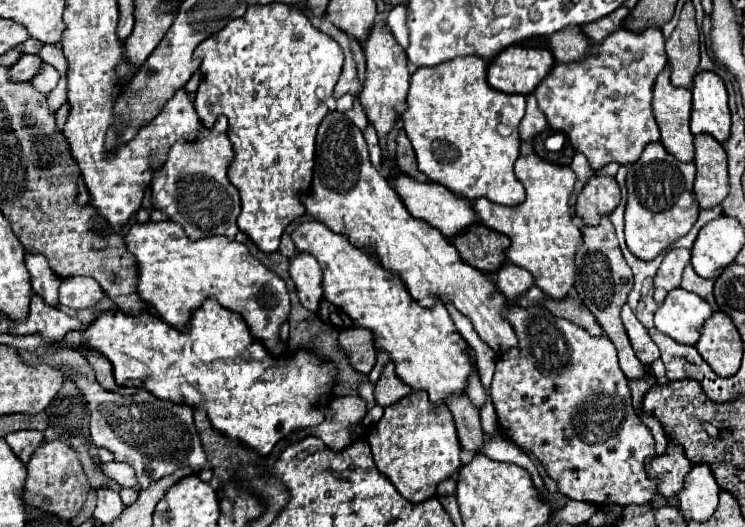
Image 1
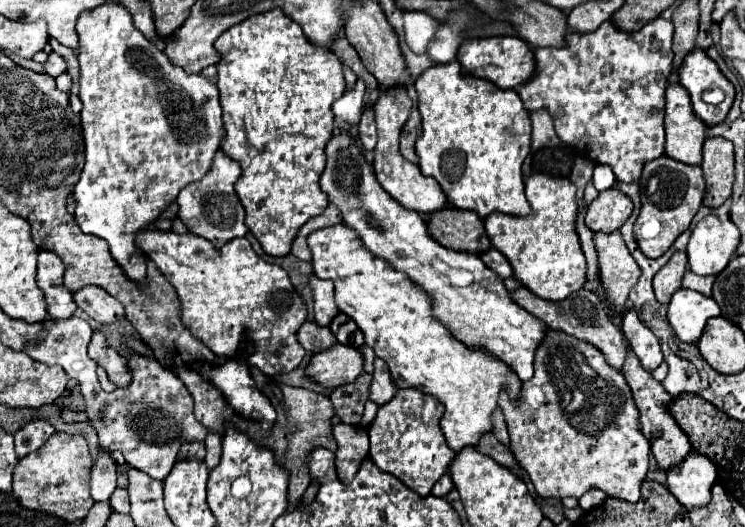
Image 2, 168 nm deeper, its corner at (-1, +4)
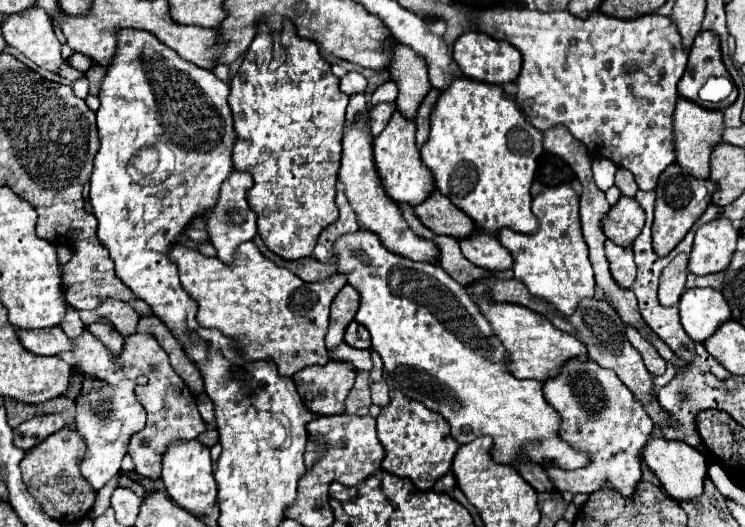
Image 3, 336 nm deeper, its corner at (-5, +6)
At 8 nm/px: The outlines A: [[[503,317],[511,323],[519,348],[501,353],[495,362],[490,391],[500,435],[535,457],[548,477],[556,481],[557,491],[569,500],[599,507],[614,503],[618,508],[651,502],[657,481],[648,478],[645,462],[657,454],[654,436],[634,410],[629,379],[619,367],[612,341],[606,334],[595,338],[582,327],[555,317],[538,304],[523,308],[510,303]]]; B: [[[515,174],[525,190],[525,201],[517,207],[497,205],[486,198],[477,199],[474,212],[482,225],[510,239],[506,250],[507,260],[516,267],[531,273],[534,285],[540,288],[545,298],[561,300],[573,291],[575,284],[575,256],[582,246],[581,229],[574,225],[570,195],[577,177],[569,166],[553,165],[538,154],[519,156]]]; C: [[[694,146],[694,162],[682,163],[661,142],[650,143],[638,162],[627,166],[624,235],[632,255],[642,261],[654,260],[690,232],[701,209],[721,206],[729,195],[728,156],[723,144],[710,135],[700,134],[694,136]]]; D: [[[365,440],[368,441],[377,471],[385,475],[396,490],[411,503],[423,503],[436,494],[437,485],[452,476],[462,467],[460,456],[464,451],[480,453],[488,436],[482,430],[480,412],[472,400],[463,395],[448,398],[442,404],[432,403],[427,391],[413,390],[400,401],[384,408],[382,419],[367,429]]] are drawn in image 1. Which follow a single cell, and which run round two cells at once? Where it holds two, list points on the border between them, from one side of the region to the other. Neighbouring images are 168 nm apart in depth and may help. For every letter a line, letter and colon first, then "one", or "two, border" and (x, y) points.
A: one
B: one
C: two, border (694, 162), (693, 165), (696, 172), (693, 181), (693, 192), (695, 200), (701, 208)
D: two, border (445, 403), (451, 412), (458, 444), (462, 450)

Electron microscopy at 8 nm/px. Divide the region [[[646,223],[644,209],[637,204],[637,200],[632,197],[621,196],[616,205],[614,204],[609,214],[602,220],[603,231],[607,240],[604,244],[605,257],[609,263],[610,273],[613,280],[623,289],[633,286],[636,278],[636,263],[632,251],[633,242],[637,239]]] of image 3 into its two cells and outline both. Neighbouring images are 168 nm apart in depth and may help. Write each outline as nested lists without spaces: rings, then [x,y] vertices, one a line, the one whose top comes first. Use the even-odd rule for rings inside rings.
[[[621,196],[602,220],[605,236],[623,248],[632,248],[645,223],[644,209],[635,198],[627,196]]]
[[[607,238],[604,249],[613,280],[623,289],[631,288],[636,278],[636,263],[632,248],[620,247]]]

